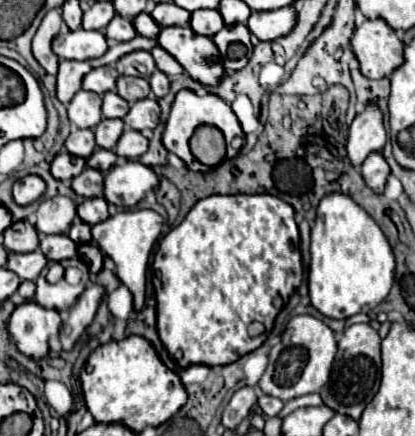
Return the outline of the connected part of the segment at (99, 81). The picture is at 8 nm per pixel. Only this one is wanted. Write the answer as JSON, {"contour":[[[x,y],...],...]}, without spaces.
{"contour":[[[100,66],[84,76],[82,88],[92,90],[96,94],[104,94],[104,92],[110,92],[116,88],[116,80],[118,80],[116,66]]]}

